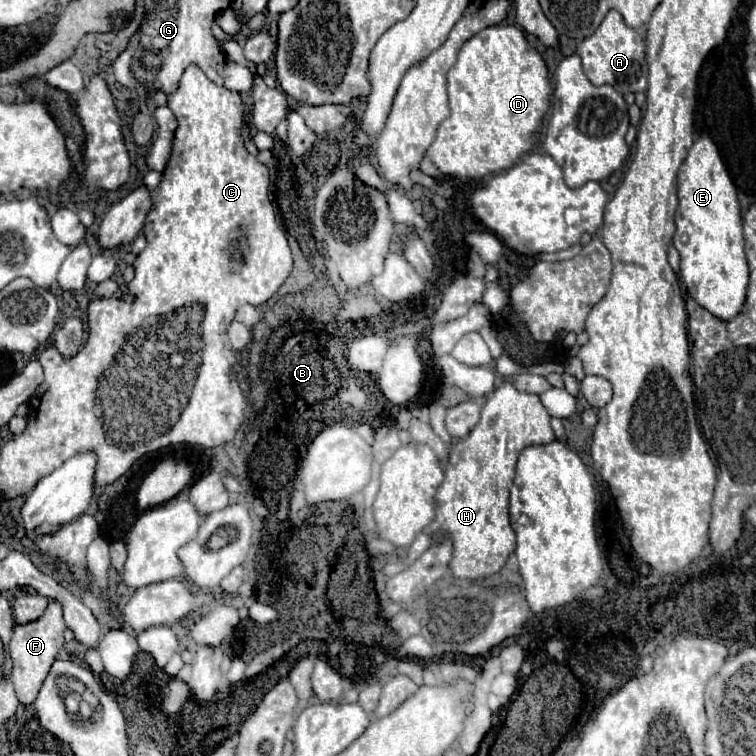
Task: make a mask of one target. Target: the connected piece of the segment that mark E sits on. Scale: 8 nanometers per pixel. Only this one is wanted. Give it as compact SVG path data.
M705 134L693 142L689 156L685 158L679 170L677 198L679 198L679 206L675 212L673 246L677 248L681 256L681 278L687 286L687 292L713 316L731 320L741 312L741 306L747 294L747 282L749 282L749 268L747 268L747 258L743 252L743 218L741 218L737 188L721 160L721 154L715 142Z

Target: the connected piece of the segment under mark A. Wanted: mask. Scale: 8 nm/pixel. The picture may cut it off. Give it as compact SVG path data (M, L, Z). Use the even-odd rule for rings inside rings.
M609 10L601 26L577 46L583 62L583 72L593 84L611 84L617 92L645 92L647 90L647 60L643 36L623 22L617 10Z

